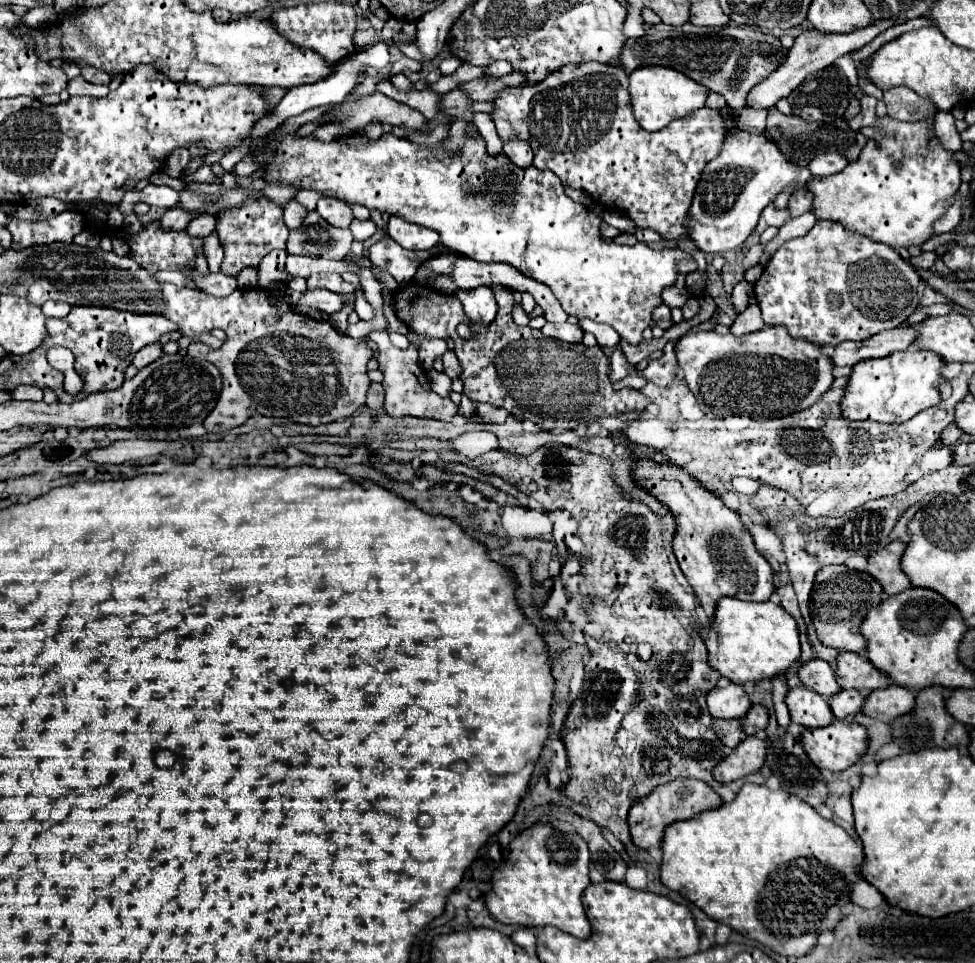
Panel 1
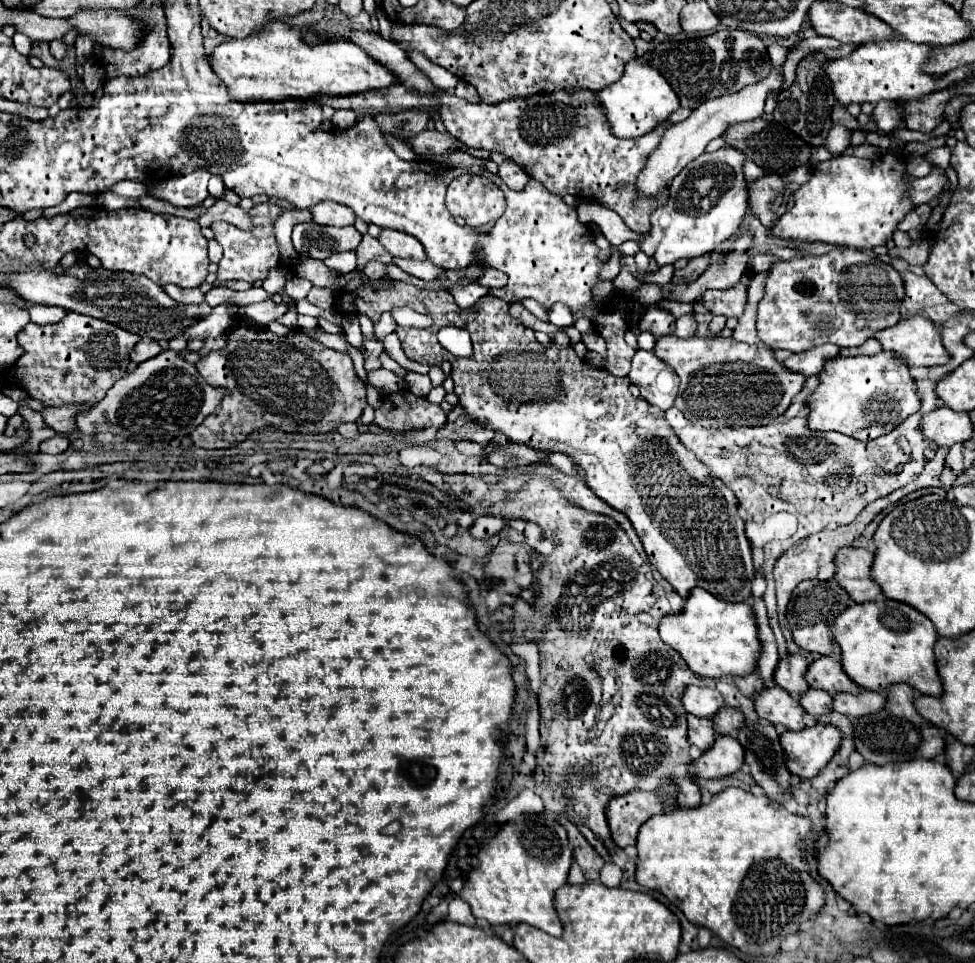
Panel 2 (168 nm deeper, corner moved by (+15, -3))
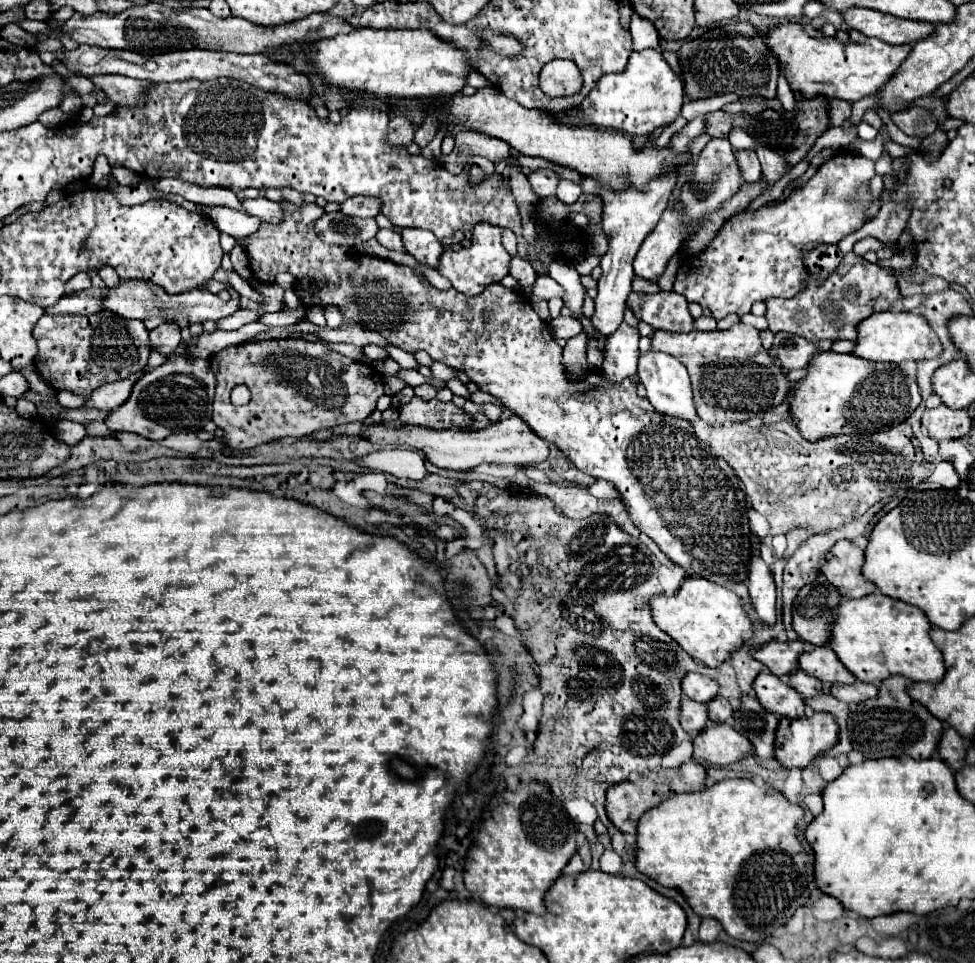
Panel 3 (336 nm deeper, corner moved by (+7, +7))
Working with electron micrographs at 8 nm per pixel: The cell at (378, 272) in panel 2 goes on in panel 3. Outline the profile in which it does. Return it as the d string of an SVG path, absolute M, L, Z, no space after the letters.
M420 264L420 266L422 267L427 280L435 288L439 290L448 290L452 287L450 281L443 277L437 270L433 270L432 268L425 266L424 264Z

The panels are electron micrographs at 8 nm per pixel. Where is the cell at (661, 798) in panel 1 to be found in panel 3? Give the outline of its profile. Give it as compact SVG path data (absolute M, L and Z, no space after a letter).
M685 762L679 768L673 770L657 770L657 774L653 776L641 776L635 782L619 782L613 784L607 790L607 800L605 800L605 810L609 820L621 830L621 832L629 832L635 834L637 822L639 818L651 810L653 806L659 806L663 800L667 800L669 796L677 794L677 792L693 792L693 790L701 790L705 788L705 778L707 778L707 770L705 766L697 764L697 762Z

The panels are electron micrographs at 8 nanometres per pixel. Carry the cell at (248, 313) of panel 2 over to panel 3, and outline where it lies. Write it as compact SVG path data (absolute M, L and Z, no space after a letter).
M119 282L119 288L107 290L109 296L103 300L105 308L123 316L123 318L139 318L143 320L147 330L157 328L163 322L177 322L181 328L193 324L193 322L205 322L205 320L221 320L225 316L231 316L235 310L239 310L239 300L223 302L217 294L211 294L207 288L193 288L189 292L179 294L167 294L161 290L161 286L155 286L153 282Z

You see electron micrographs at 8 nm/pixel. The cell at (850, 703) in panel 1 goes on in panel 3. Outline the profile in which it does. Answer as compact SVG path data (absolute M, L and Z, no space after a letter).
M797 668L795 672L791 672L785 682L795 688L803 698L813 698L817 694L821 694L821 682L809 674L805 674L801 668Z

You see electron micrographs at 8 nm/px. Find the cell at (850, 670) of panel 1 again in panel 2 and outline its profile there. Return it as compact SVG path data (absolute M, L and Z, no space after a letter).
M825 656L817 658L809 666L805 680L809 682L811 688L821 688L831 694L837 694L837 692L857 694L857 692L861 692L861 688L845 674L841 662L833 660L833 658L825 658Z

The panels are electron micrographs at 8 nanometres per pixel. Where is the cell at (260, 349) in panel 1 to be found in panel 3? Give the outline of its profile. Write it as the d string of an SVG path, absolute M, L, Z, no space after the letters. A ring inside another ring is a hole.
M285 338L269 342L247 342L241 346L225 348L215 358L211 358L211 370L217 380L217 394L213 402L213 422L225 432L225 442L235 450L255 448L265 442L281 440L285 436L303 438L321 428L333 428L347 422L363 422L373 410L377 400L385 394L383 376L371 372L365 362L349 360L321 342L307 342L303 338ZM237 384L245 384L251 390L249 404L237 408L231 404L229 396Z

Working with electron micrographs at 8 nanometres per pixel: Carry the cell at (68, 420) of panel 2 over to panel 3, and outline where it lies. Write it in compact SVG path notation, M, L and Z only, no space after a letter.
M137 372L121 382L113 382L113 384L105 384L105 386L97 388L91 394L91 398L85 402L85 408L115 410L117 406L121 406L125 402L125 398L129 398L129 390L133 388L133 382L137 382L137 378L141 378L141 374L143 372Z

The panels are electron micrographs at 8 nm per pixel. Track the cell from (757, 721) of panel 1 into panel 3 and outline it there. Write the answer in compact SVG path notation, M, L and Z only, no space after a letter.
M717 696L717 698L713 698L709 704L707 704L707 712L709 712L709 720L713 720L713 722L729 722L731 720L731 716L733 716L733 708L731 708L731 704L725 700L725 698L721 698L721 696Z

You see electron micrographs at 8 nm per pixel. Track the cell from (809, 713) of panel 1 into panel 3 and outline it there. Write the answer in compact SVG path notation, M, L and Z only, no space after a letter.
M763 670L755 682L753 690L757 694L757 700L761 706L765 706L767 712L777 714L779 718L803 718L803 698L787 686L779 676L771 674L769 670Z

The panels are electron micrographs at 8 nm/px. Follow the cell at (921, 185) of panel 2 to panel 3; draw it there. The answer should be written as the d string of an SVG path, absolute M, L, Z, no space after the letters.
M885 202L881 206L879 214L871 222L865 222L865 226L861 230L857 230L857 232L849 234L845 240L841 240L839 248L843 254L847 254L847 252L851 252L853 244L865 236L877 238L879 242L885 244L885 248L893 248L897 244L897 238L901 236L901 232L907 226L907 220L909 220L909 210L907 210L905 202L901 202L901 204Z

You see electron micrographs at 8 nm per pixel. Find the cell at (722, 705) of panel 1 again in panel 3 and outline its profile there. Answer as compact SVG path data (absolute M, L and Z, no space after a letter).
M689 672L683 682L681 682L681 690L687 698L691 700L697 700L697 702L711 702L715 696L717 696L717 690L719 690L719 684L707 676L701 676L701 674L695 674L695 672Z

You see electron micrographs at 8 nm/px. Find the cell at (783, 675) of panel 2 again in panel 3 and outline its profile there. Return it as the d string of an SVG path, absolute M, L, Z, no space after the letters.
M771 640L759 648L751 648L749 654L759 660L763 666L767 666L775 676L785 678L787 674L791 674L797 668L797 660L803 654L803 642L795 640L795 642L777 642Z

